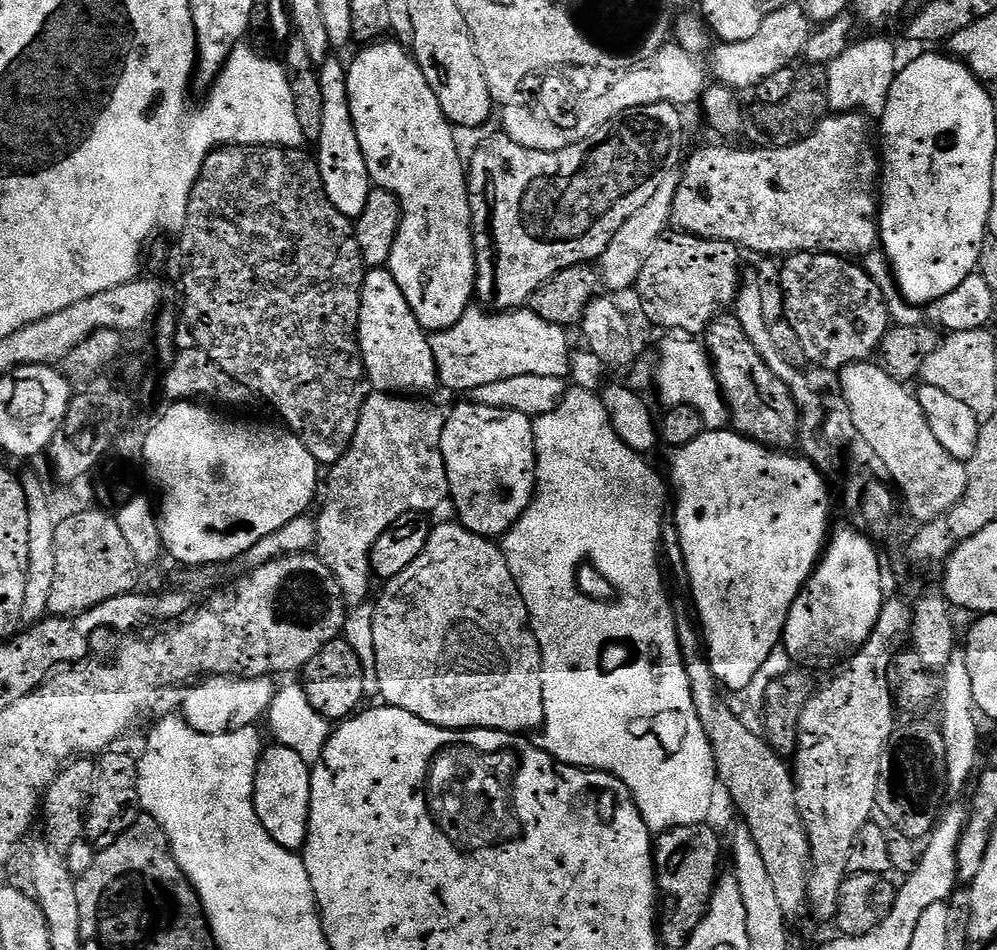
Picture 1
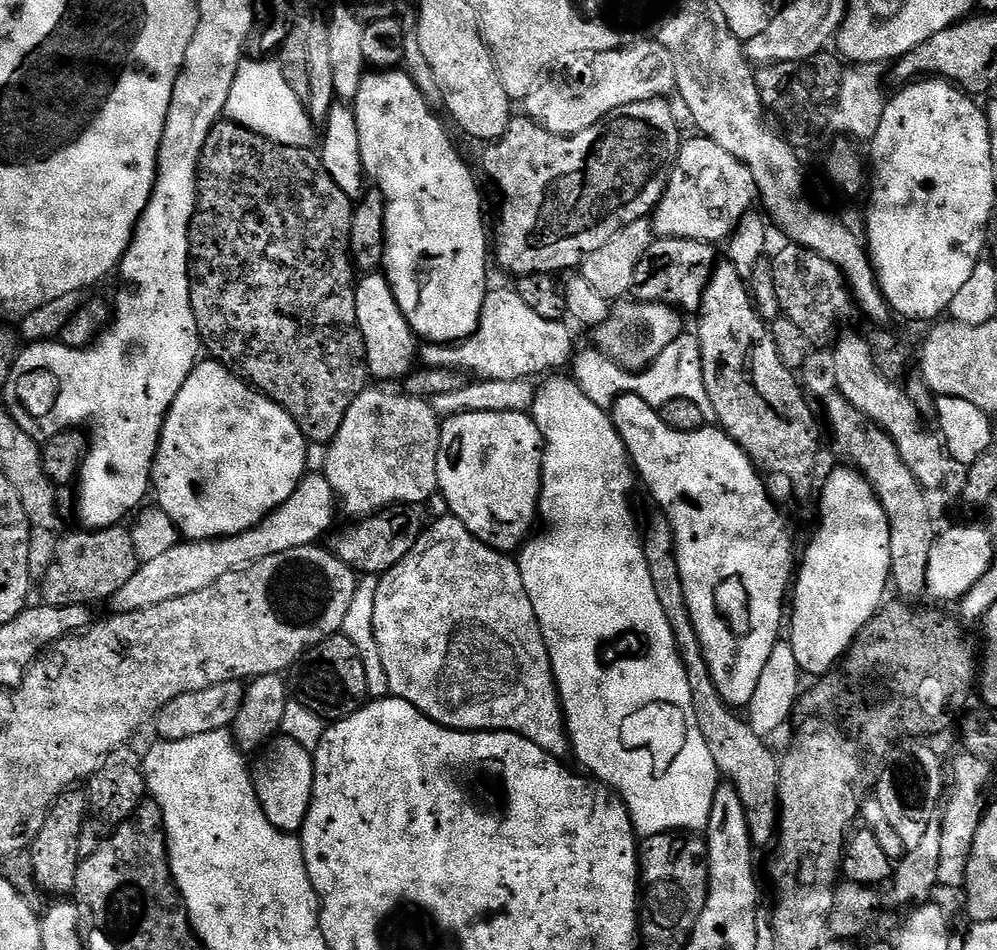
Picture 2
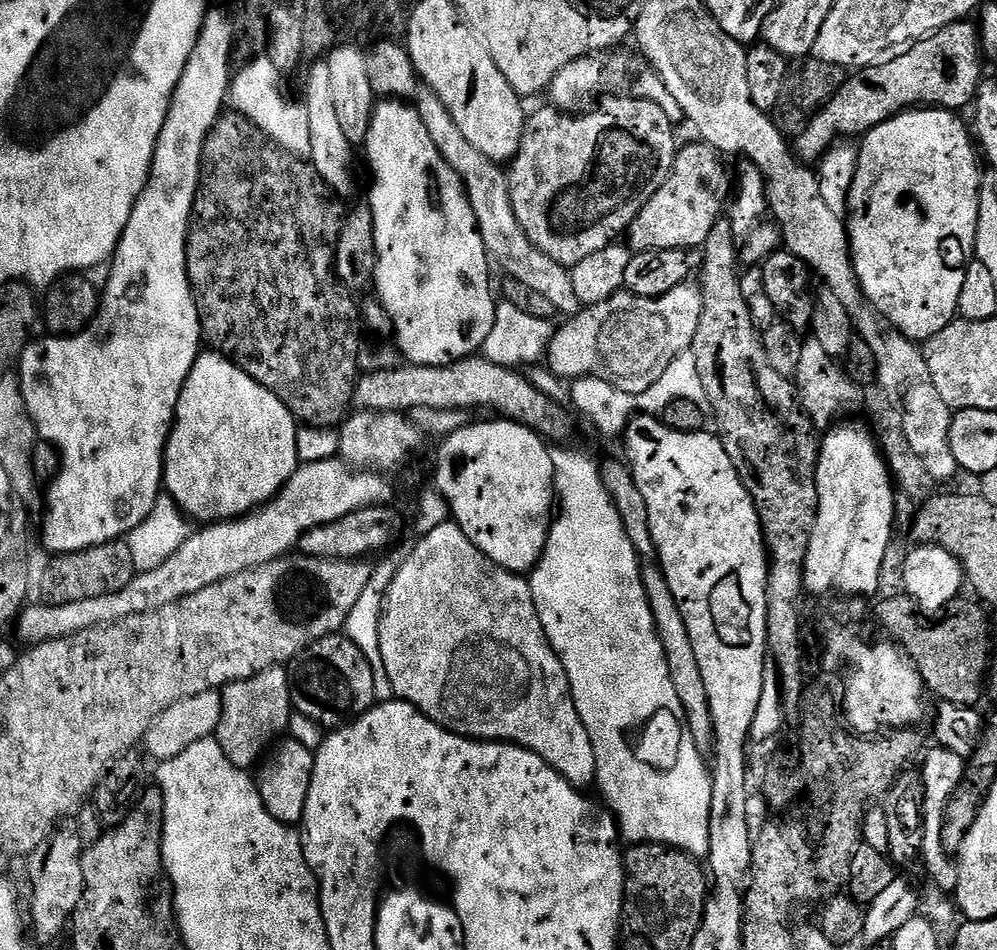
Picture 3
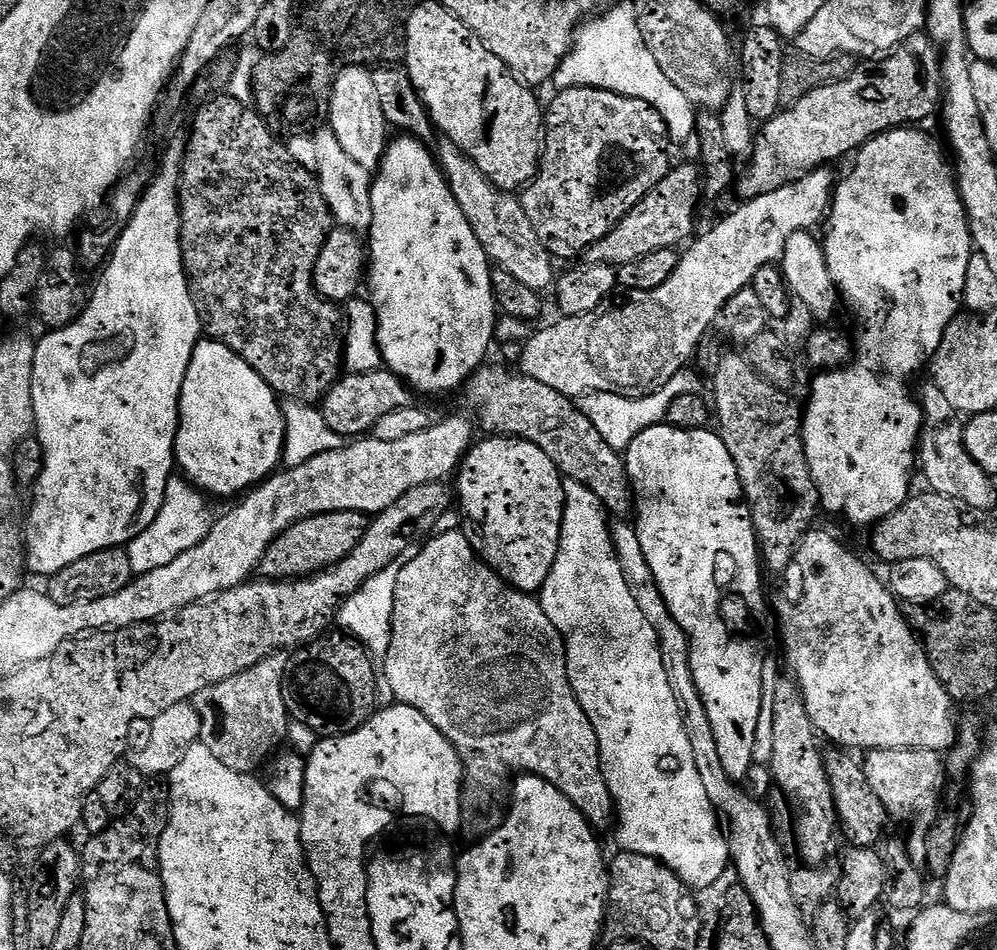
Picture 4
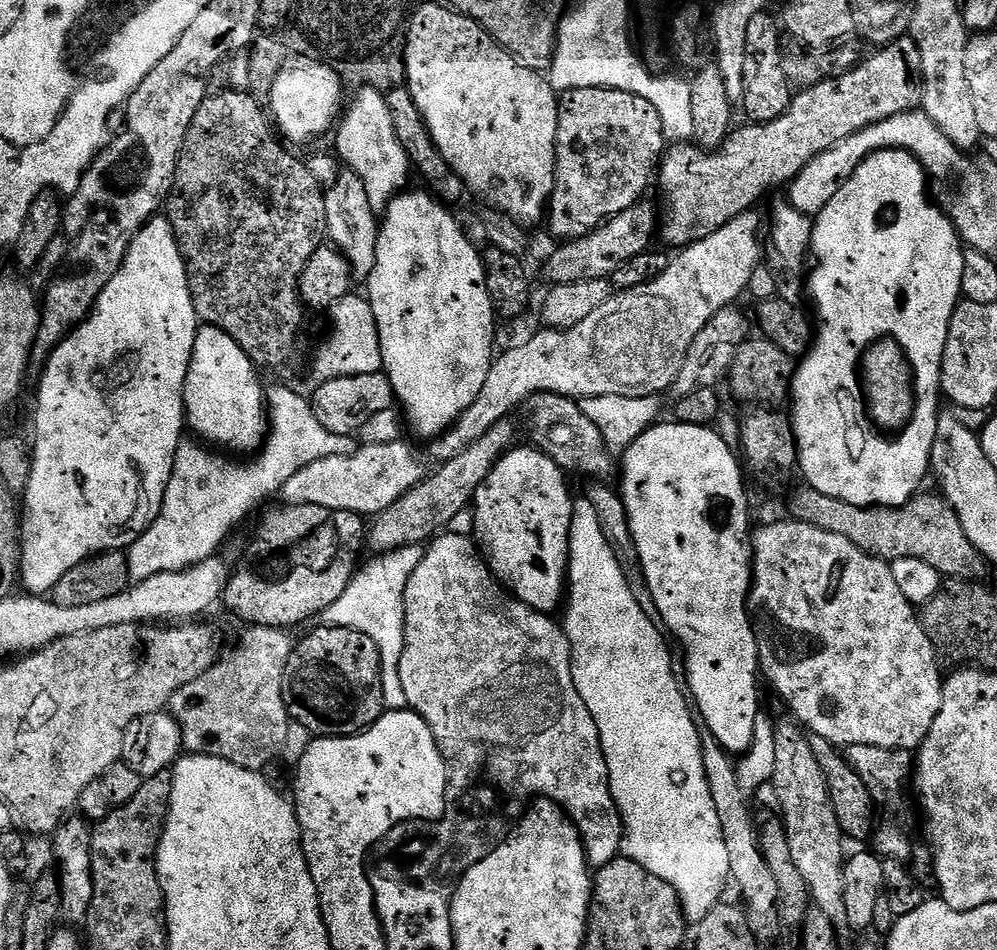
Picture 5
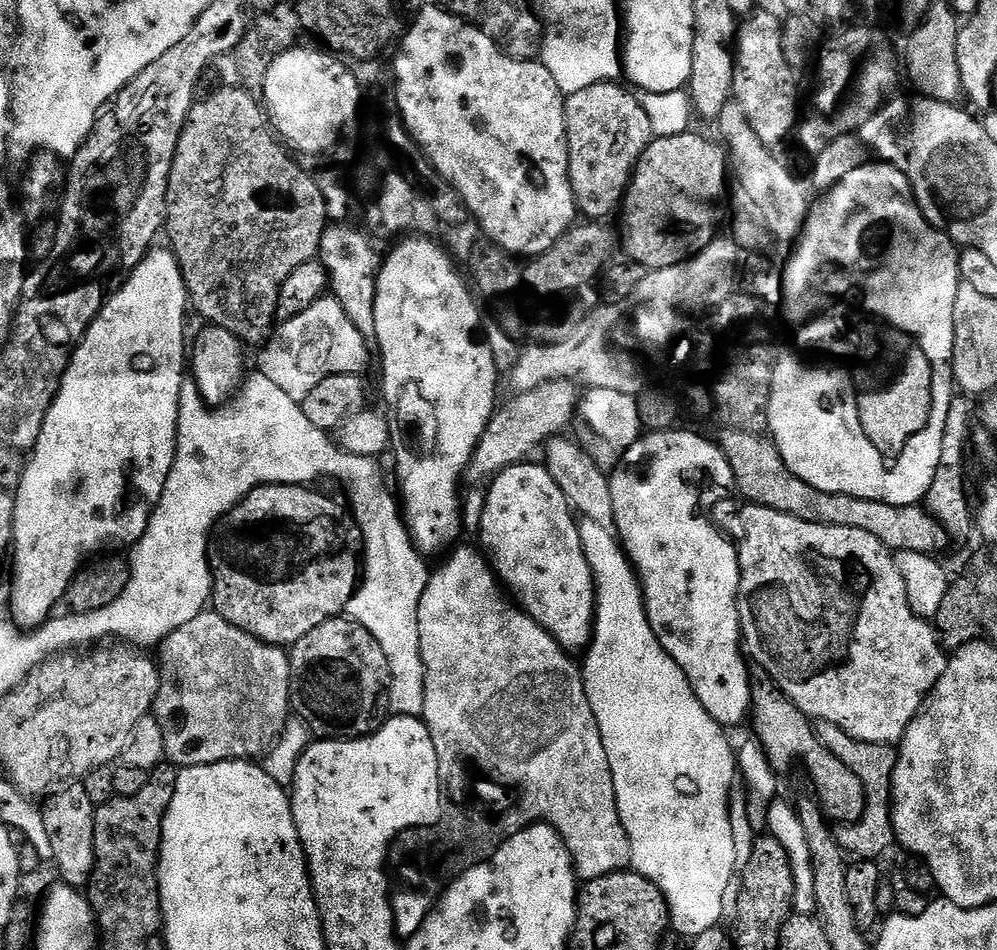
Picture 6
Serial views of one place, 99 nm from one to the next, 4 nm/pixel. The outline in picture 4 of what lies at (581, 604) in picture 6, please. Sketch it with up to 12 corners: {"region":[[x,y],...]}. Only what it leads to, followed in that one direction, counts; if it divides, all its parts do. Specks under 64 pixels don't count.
{"region":[[530,442],[473,443],[454,488],[470,546],[539,593],[565,477]]}

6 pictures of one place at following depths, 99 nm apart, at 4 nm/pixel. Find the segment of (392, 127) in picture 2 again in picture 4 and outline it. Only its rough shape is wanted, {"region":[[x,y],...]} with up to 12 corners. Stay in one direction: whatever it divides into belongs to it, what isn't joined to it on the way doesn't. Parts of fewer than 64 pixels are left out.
{"region":[[429,145],[372,182],[367,287],[413,393],[489,359],[489,258]]}

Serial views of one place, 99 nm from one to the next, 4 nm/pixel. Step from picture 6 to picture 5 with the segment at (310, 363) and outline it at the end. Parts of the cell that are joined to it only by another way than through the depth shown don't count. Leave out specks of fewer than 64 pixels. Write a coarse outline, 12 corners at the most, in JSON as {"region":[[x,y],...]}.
{"region":[[349,294],[312,360],[313,381],[383,369],[372,303]]}

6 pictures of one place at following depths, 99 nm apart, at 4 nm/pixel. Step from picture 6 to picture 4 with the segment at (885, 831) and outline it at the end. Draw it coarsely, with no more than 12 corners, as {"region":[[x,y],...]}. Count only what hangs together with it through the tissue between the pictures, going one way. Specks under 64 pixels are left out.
{"region":[[873,748],[864,773],[889,821],[908,827],[927,869],[926,834],[942,808],[945,757]]}

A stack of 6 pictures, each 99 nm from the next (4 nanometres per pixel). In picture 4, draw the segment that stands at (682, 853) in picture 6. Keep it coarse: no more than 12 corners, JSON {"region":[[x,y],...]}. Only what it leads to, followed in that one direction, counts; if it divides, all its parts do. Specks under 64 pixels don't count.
{"region":[[564,482],[538,599],[564,639],[619,851],[730,868],[610,516]]}

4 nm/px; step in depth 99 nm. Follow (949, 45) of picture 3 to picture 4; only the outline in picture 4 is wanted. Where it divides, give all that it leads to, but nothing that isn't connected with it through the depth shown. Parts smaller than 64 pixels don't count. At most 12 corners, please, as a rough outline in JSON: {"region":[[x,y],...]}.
{"region":[[911,36],[763,121],[739,199],[851,157],[942,104]]}

